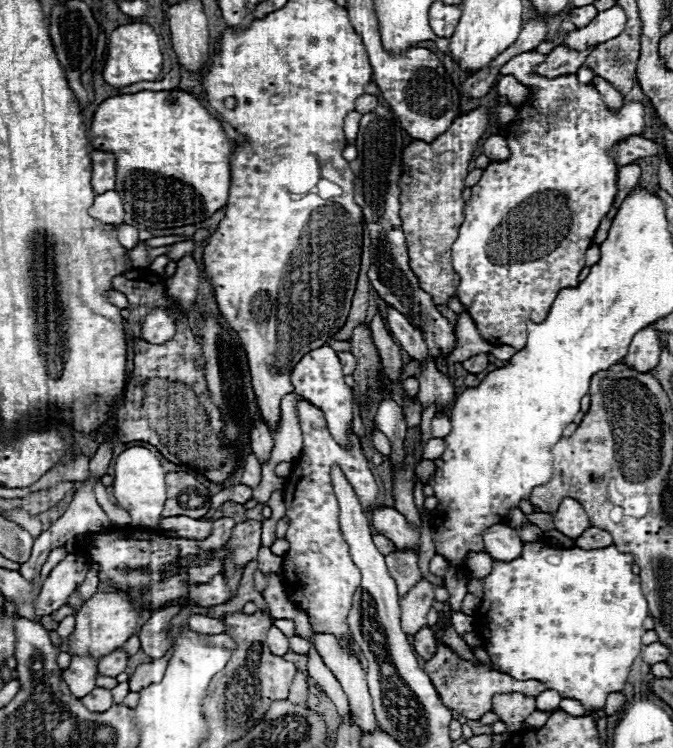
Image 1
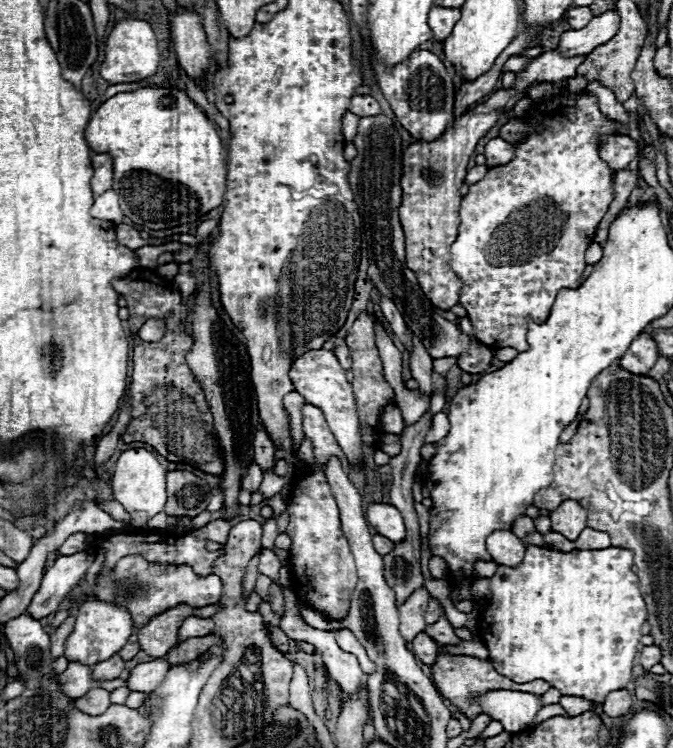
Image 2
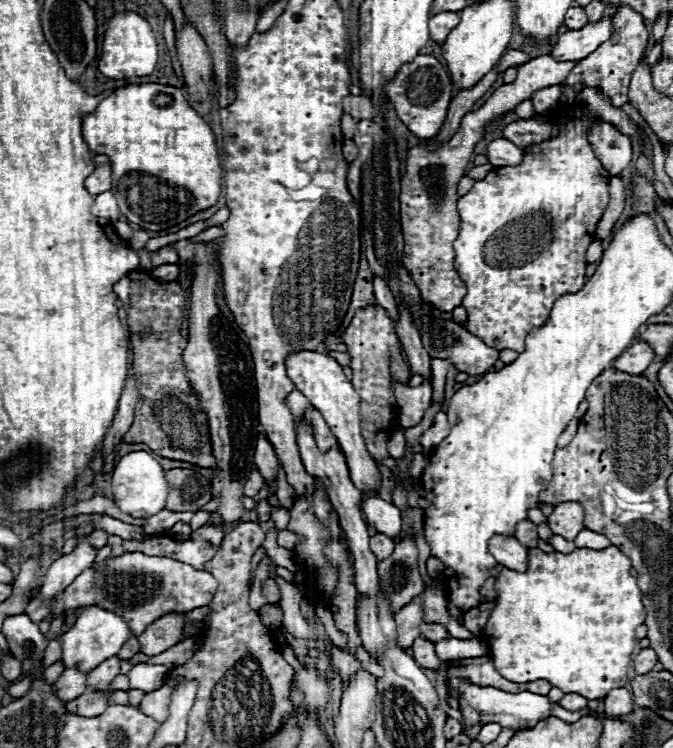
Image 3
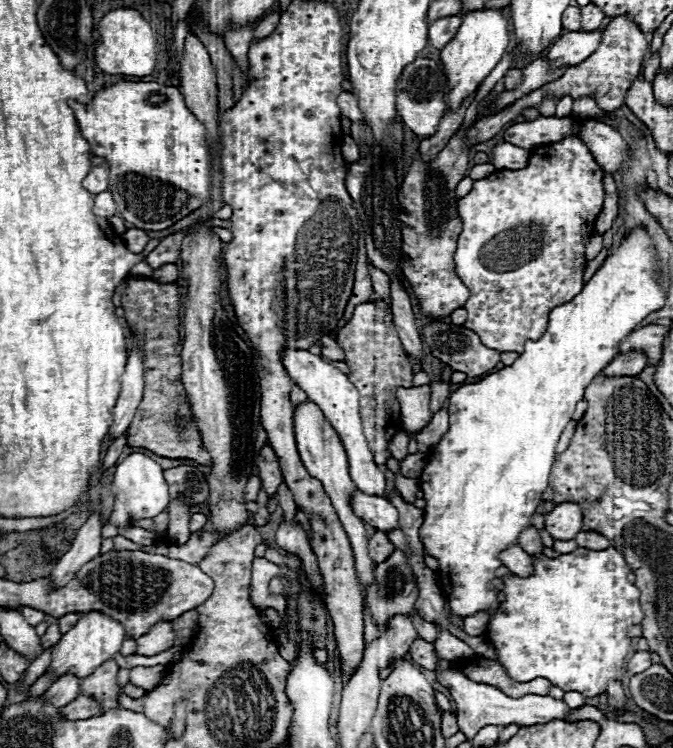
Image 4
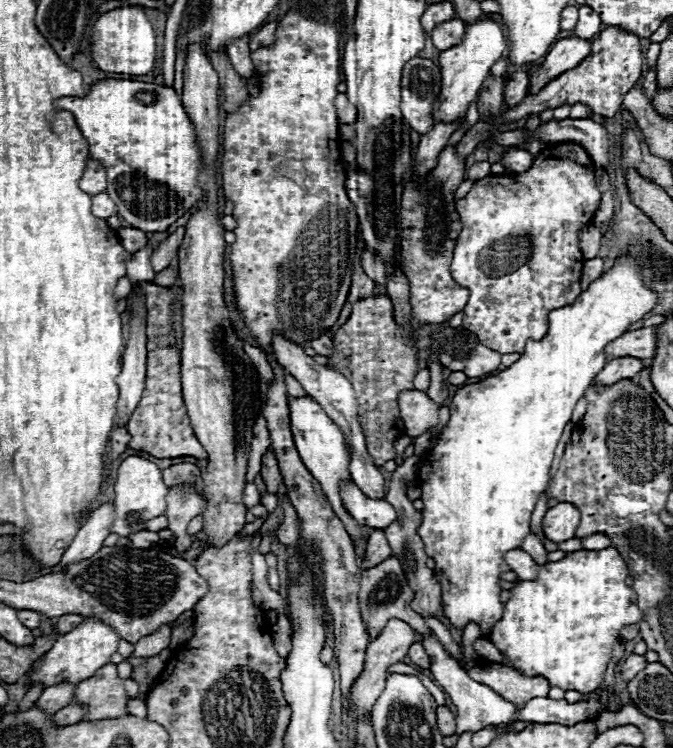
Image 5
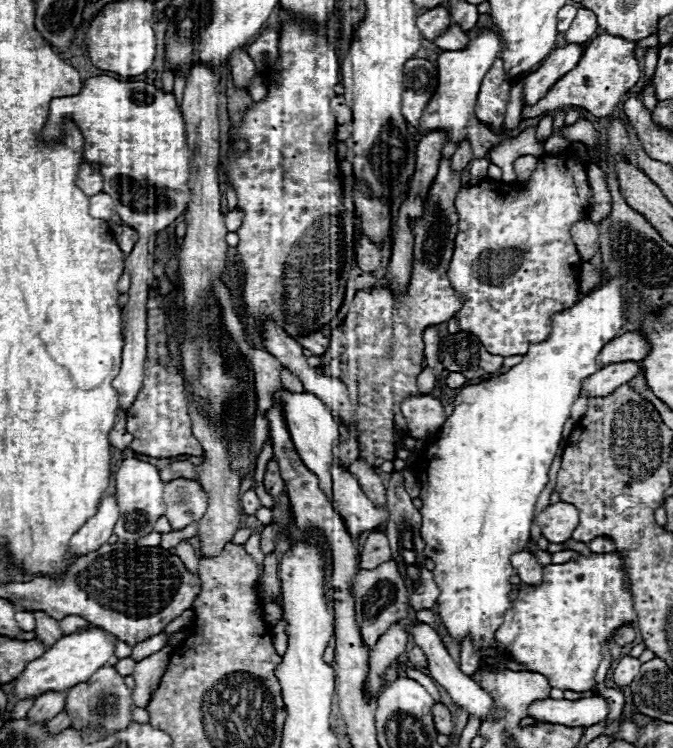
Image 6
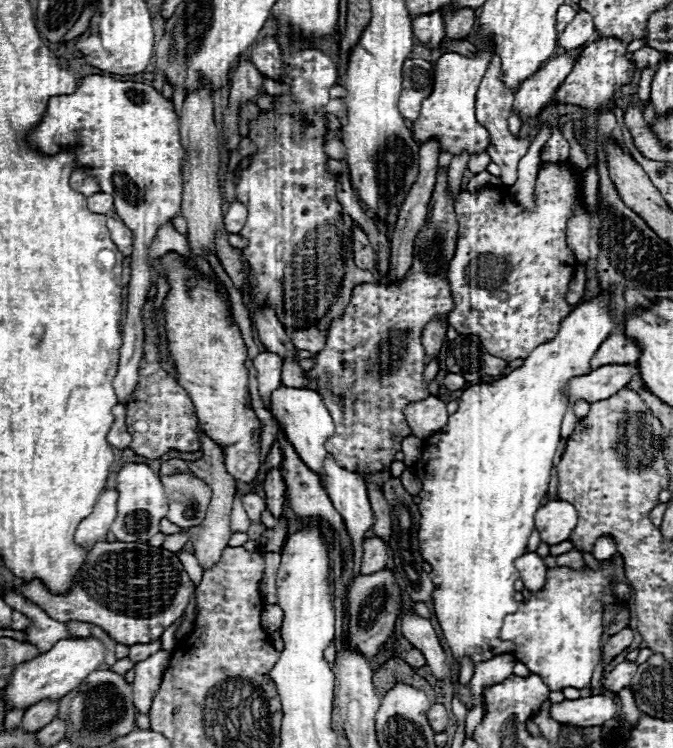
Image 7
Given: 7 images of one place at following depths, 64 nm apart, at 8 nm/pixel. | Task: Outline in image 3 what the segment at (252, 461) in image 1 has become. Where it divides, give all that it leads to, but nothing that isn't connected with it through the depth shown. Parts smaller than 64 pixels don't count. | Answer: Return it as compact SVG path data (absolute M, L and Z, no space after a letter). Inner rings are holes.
M252 470L252 474L248 476L248 482L244 484L244 494L246 496L254 496L262 486L264 486L264 478L260 476L258 470Z

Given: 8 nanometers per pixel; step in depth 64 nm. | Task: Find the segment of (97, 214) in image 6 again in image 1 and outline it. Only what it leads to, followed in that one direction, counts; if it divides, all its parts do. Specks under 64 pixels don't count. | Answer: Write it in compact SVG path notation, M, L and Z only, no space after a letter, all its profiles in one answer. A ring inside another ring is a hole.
M114 190L98 194L90 208L90 216L100 222L106 222L106 224L122 224L124 210L122 210L120 196Z

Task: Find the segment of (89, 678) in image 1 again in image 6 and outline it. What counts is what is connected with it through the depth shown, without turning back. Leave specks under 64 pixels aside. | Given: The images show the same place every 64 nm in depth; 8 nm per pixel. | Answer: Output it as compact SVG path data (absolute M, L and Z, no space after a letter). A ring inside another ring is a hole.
M64 690L64 692L44 692L42 696L36 698L28 716L38 720L38 722L48 722L50 718L54 718L54 714L64 710L66 696L68 696L68 690Z

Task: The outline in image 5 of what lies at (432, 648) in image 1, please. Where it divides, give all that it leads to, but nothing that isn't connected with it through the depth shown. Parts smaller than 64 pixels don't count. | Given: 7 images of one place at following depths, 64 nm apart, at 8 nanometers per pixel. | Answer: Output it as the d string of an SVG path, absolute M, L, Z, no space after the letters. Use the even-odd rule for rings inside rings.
M414 642L414 644L410 646L410 650L408 650L408 658L410 658L416 666L420 666L420 668L428 668L428 666L432 664L432 660L430 660L430 656L426 654L422 642Z

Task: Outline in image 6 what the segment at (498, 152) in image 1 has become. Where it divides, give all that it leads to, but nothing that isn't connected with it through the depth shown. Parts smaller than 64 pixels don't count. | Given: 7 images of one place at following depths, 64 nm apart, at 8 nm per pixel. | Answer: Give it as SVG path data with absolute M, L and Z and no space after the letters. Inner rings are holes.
M530 154L518 156L518 158L514 160L514 170L516 170L516 174L518 174L518 182L526 182L526 178L530 178L530 174L534 172L536 162L538 162L538 158L536 158L536 156L530 156Z

